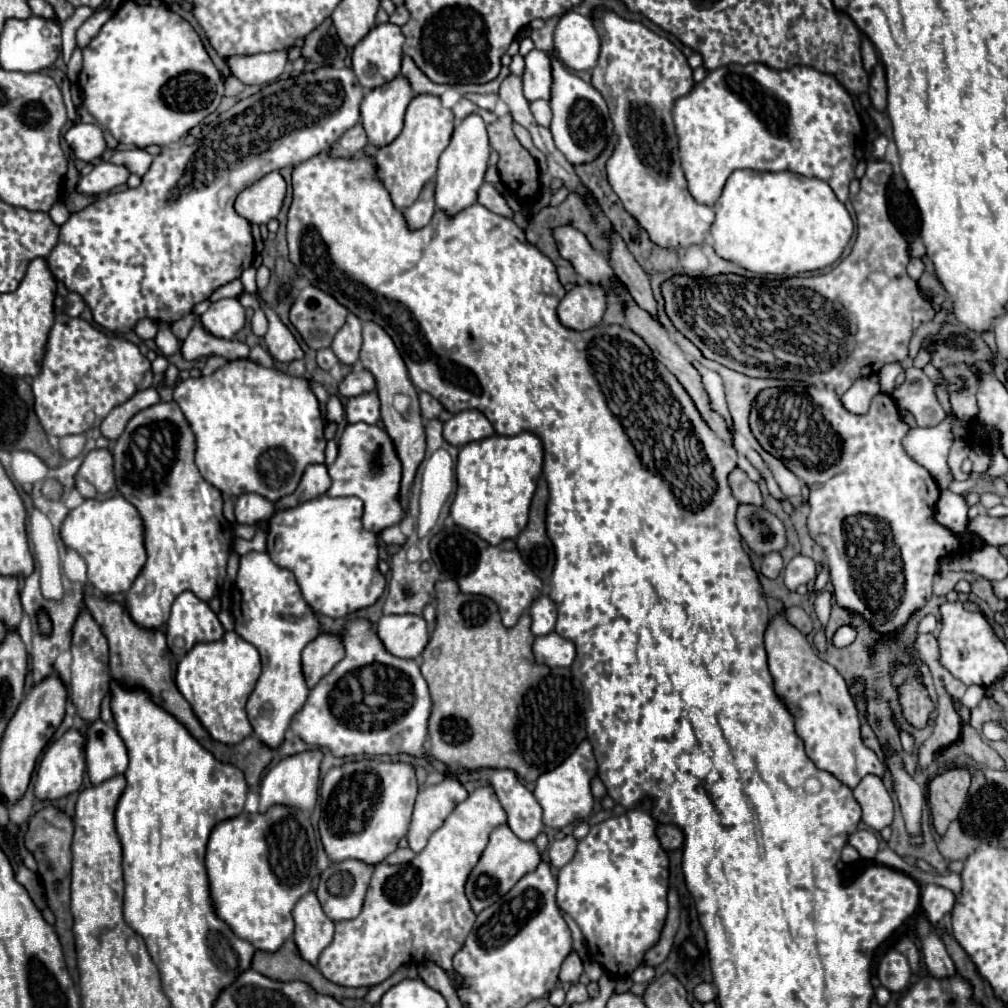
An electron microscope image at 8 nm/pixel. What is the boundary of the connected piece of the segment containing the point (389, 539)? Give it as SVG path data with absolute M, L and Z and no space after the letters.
M397 524L385 528L385 532L381 532L379 536L381 536L381 540L387 542L387 544L403 544L403 542L405 542L405 536L403 536L403 532L399 530Z

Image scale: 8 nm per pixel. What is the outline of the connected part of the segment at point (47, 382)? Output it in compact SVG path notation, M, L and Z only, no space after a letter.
M57 314L49 334L41 374L31 386L35 396L35 414L47 434L59 438L81 434L99 426L115 406L129 400L137 390L149 388L151 382L151 362L135 344L117 336L107 336L83 318Z

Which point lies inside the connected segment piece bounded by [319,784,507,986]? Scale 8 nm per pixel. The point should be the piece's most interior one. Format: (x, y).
(417, 912)

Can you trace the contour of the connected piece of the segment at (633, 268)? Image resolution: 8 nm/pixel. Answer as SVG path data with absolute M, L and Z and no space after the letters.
M615 232L611 234L611 260L609 260L609 264L613 266L613 270L621 278L621 282L627 286L627 290L633 296L633 300L637 302L637 306L643 308L645 312L649 312L649 316L653 316L653 320L657 320L657 300L653 296L649 278L641 270L637 260L629 254L629 250L625 248L619 234L615 234Z

